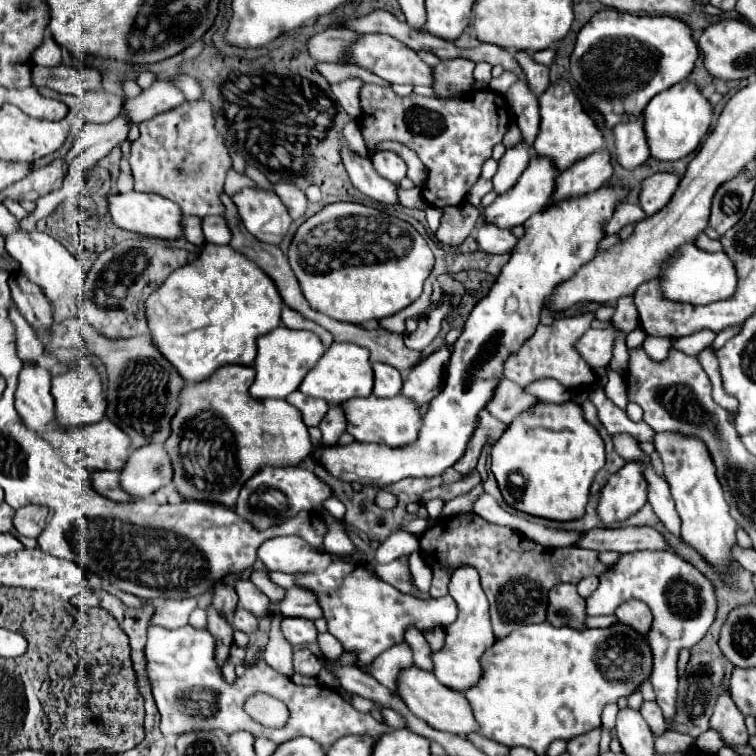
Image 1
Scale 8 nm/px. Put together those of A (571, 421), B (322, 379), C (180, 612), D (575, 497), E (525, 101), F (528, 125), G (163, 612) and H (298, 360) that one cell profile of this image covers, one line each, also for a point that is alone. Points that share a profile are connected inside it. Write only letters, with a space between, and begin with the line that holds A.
A D
B
C G
E F
H

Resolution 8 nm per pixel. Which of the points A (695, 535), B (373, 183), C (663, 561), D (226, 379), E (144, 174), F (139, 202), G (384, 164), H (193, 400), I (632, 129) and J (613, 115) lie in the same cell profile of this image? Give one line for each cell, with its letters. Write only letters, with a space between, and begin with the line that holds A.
A
B
C
D H
E
F
G
I
J

